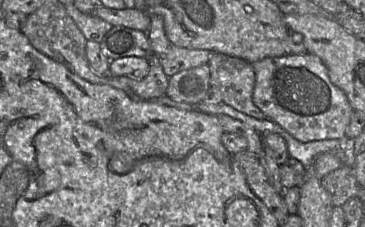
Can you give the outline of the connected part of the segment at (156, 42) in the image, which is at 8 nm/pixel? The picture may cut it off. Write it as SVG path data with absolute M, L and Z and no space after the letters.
M151 16L151 24L149 30L147 31L147 36L152 53L158 56L163 67L163 71L168 77L171 77L180 71L199 67L203 64L208 64L212 54L212 52L205 49L189 49L174 45L166 36L164 22L161 16Z

